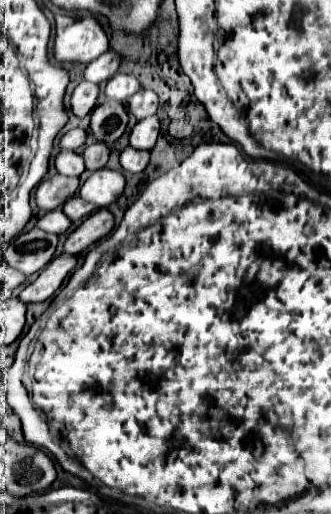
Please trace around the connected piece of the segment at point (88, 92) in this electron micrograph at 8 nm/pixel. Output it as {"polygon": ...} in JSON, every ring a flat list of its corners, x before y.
{"polygon":[[82,81,74,93,72,93,72,99,70,99,70,109,76,117,84,117,88,115,94,105,96,105,96,99,98,99,98,85,92,85,90,81]]}

